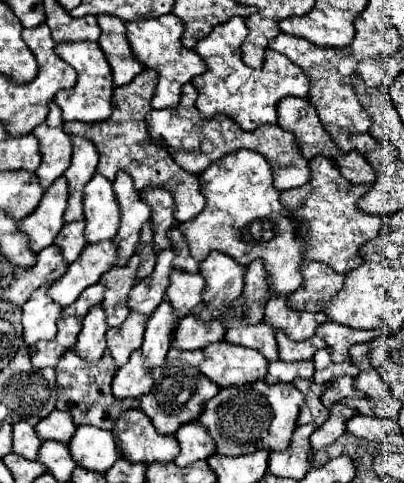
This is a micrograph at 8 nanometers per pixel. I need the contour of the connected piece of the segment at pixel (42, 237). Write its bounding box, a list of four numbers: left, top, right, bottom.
[18,177,68,253]

